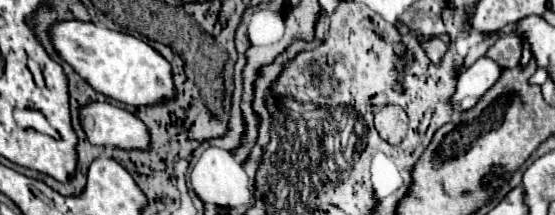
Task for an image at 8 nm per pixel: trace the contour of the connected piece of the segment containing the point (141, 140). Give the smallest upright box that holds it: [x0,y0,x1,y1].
[78,102,148,148]

